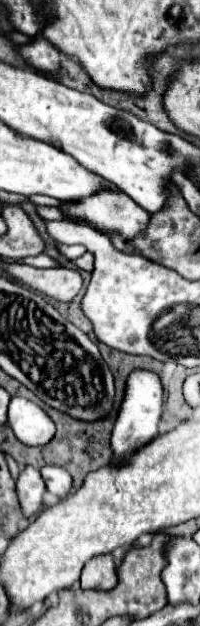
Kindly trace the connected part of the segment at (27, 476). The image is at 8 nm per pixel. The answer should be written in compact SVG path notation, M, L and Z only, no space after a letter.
M25 466L23 472L19 474L19 490L17 490L19 504L21 504L25 518L29 518L31 514L35 514L41 508L43 492L45 492L45 482L43 482L39 470L33 466Z

